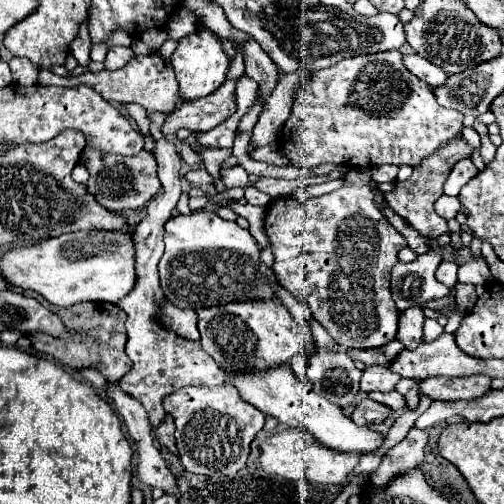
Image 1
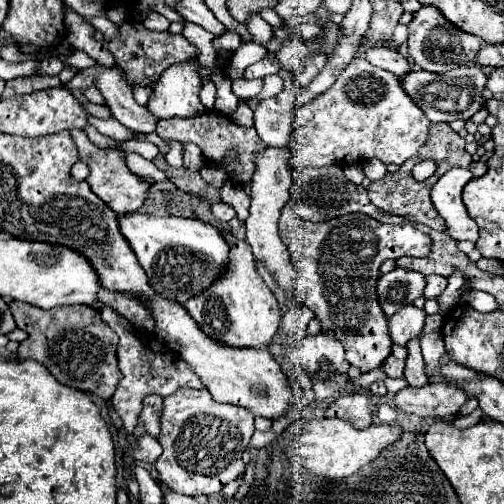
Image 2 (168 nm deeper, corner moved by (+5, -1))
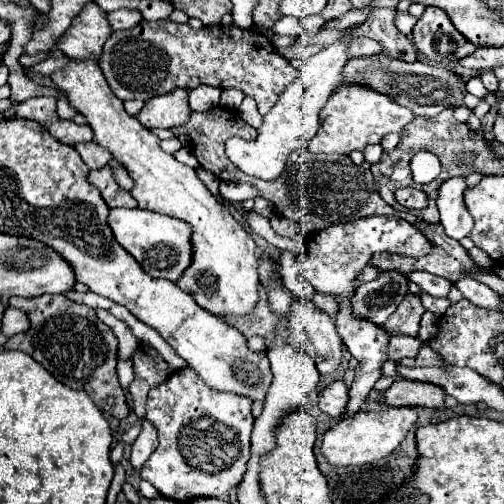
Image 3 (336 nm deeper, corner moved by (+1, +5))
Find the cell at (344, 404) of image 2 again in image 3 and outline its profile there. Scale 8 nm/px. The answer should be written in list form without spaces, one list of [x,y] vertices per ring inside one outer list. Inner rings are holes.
[[[336,380],[332,382],[326,390],[322,390],[318,406],[322,412],[326,412],[332,418],[340,418],[346,412],[346,406],[350,402],[350,394],[348,388],[344,386],[344,382]]]

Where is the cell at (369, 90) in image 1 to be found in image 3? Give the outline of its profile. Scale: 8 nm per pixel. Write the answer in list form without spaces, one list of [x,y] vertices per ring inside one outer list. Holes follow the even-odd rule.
[[[342,84],[332,92],[320,112],[320,132],[310,140],[310,152],[350,154],[370,144],[380,144],[386,134],[400,134],[414,120],[414,112],[390,96],[374,92],[364,84]]]

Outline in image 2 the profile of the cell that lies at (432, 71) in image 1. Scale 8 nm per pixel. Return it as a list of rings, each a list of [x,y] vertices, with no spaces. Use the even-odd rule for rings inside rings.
[[[372,46],[370,50],[364,52],[364,58],[366,58],[370,64],[374,64],[374,66],[378,66],[378,68],[382,68],[382,70],[388,70],[388,72],[392,72],[392,74],[396,74],[396,76],[404,76],[408,70],[412,70],[410,62],[408,62],[400,52],[390,50],[390,48]]]

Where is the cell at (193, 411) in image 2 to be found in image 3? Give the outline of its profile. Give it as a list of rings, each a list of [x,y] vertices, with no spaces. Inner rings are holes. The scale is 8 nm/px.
[[[192,368],[176,370],[166,382],[148,392],[146,418],[158,428],[158,448],[142,466],[142,480],[152,482],[152,486],[166,498],[176,502],[186,502],[200,496],[220,496],[236,488],[246,472],[246,462],[250,458],[250,432],[254,418],[250,414],[252,400],[208,388]]]

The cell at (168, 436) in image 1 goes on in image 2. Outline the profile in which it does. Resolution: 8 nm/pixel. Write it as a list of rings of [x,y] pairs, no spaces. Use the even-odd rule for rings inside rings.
[[[148,394],[148,398],[142,400],[142,414],[140,414],[140,420],[144,422],[146,432],[152,434],[152,436],[158,436],[160,410],[162,410],[162,396],[158,396],[158,394]]]

